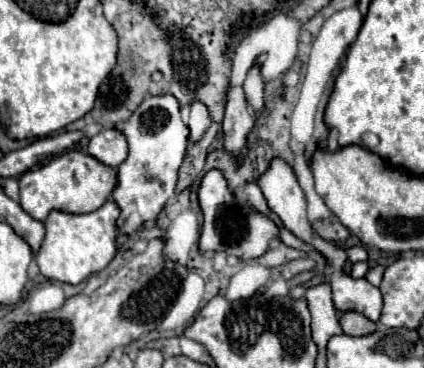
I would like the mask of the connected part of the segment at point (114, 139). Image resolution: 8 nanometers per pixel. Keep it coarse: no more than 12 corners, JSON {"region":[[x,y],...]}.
{"region":[[116,128],[90,138],[88,154],[110,168],[128,156]]}

